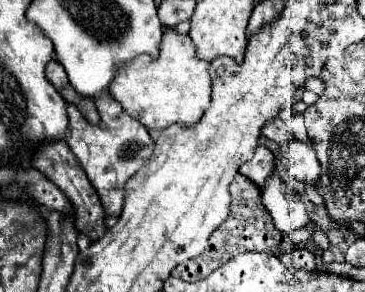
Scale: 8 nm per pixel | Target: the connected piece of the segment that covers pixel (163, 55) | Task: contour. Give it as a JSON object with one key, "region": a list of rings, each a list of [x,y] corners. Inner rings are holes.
{"region":[[[167,28],[159,42],[159,56],[137,56],[119,68],[109,88],[111,96],[147,130],[163,130],[171,124],[195,124],[209,108],[209,62],[195,56],[195,44],[187,34]]]}

